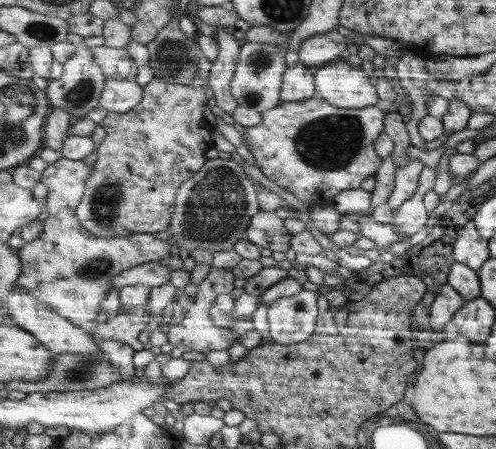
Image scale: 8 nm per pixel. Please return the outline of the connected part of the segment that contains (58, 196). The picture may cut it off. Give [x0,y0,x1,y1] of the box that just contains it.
[18,157,178,328]

